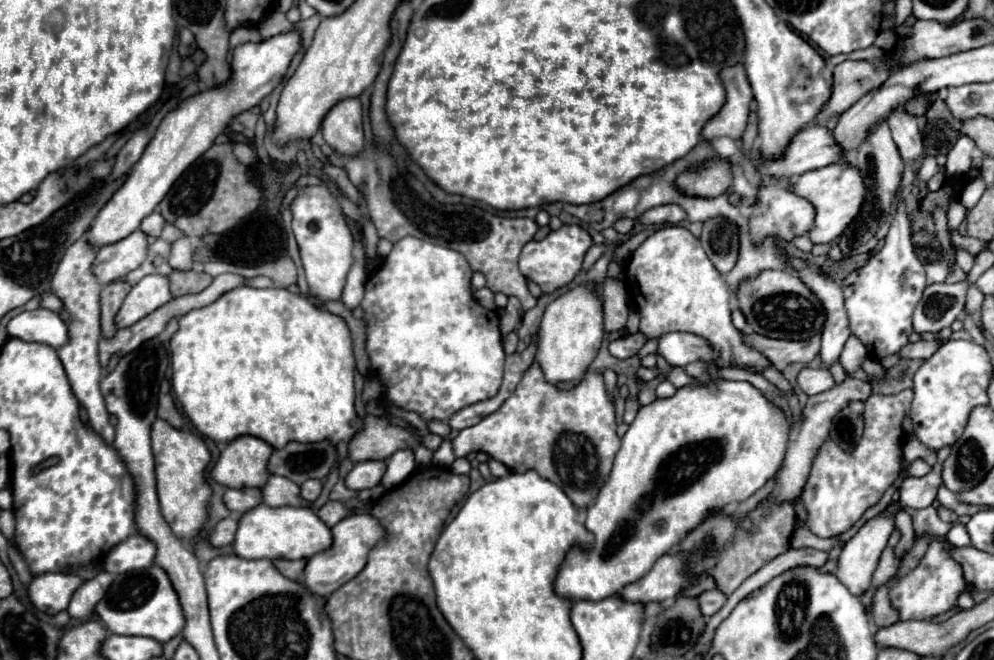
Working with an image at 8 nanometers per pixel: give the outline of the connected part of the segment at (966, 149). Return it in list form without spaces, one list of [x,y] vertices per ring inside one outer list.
[[[962,135],[958,139],[958,143],[952,147],[952,151],[948,153],[948,175],[964,175],[970,171],[970,167],[966,167],[966,159],[970,161],[970,151],[974,147],[974,141],[966,135]]]

